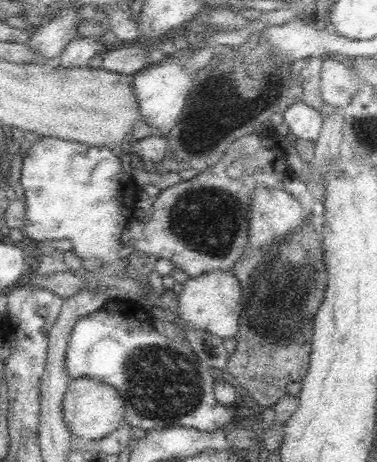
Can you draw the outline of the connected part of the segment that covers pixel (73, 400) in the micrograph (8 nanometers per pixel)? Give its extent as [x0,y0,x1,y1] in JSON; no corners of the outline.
[62,377,125,441]

